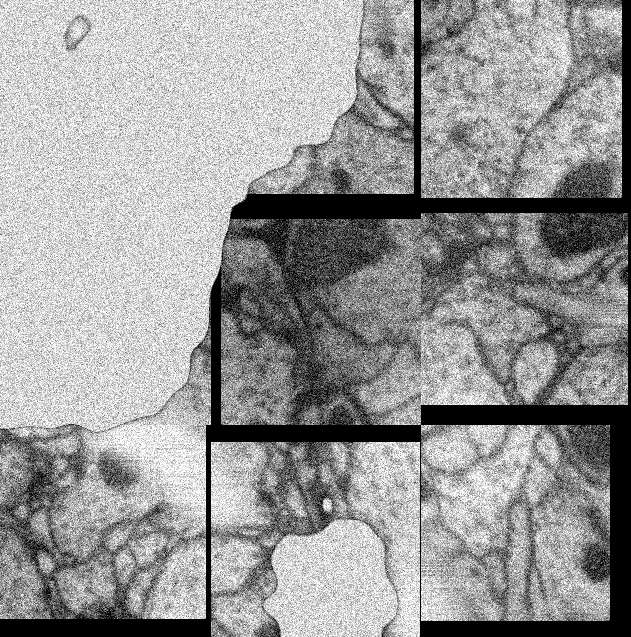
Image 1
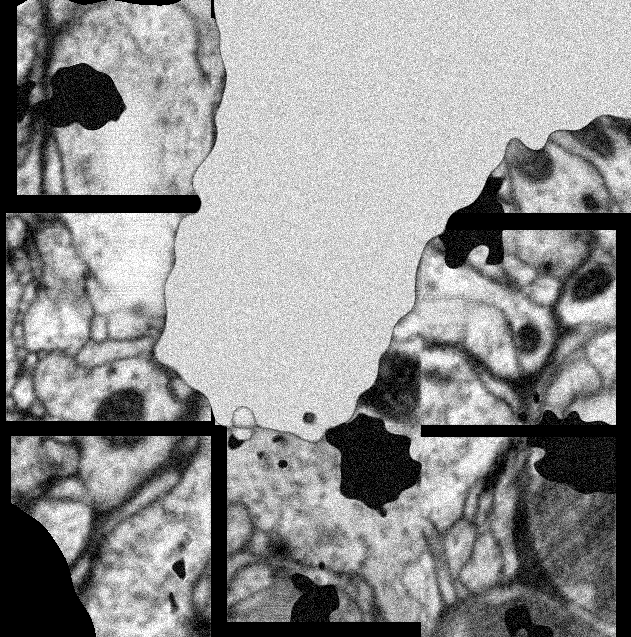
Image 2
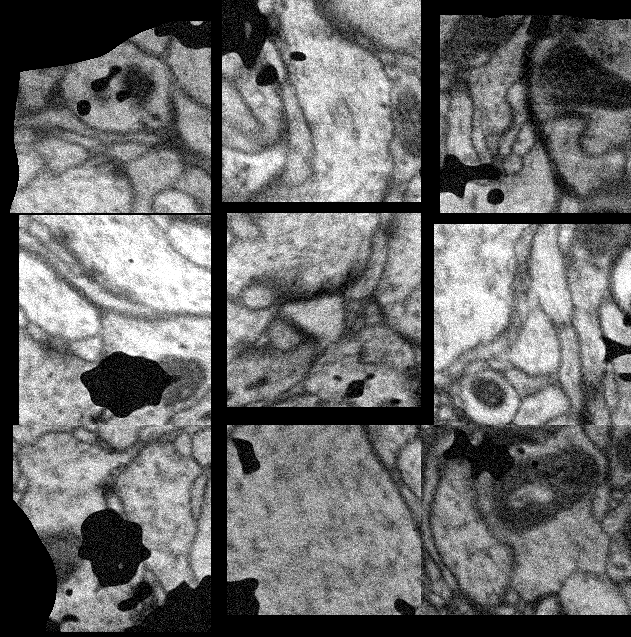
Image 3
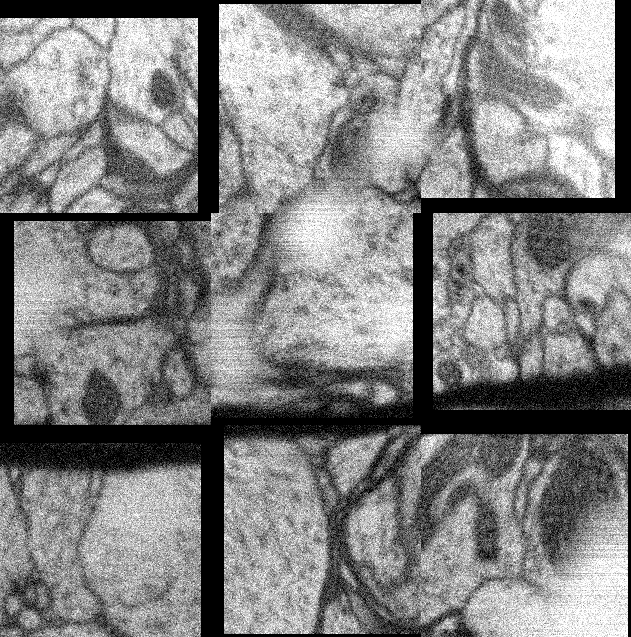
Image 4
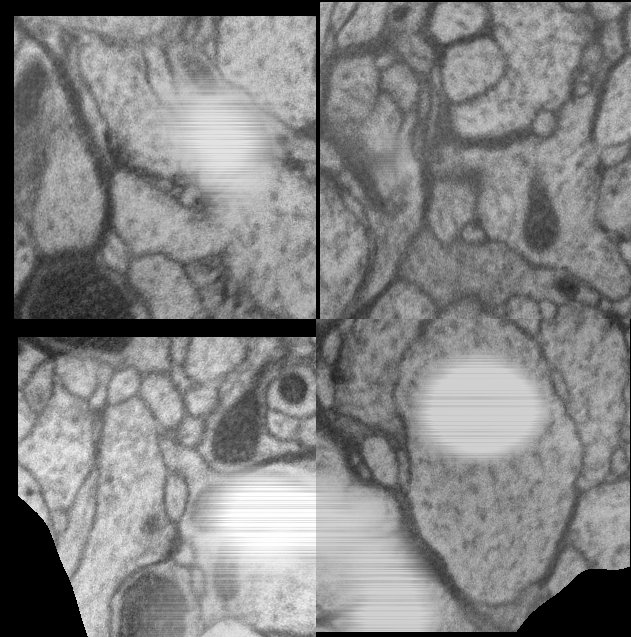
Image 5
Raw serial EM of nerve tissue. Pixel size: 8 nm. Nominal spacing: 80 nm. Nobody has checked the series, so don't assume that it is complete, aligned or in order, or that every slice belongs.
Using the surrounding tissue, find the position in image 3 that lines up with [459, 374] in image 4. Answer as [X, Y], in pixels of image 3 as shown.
[500, 397]

